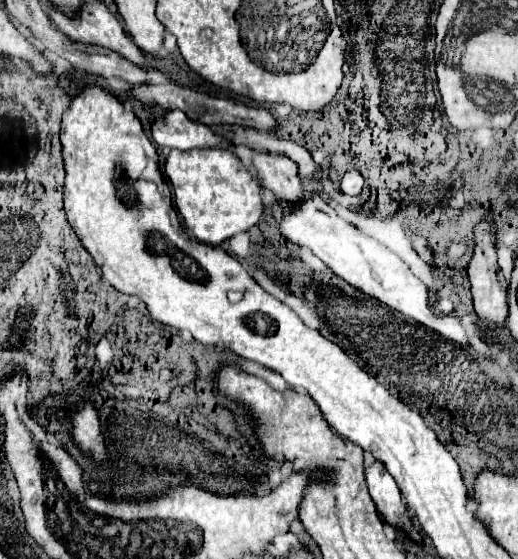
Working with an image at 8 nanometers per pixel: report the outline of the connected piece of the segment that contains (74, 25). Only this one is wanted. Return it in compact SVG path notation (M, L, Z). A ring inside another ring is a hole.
M94 2L94 4L84 4L82 10L78 12L76 18L66 18L62 12L58 10L48 10L48 16L58 24L58 28L72 40L72 42L82 42L82 44L92 44L92 46L102 46L108 50L118 52L122 58L126 58L128 62L136 64L138 68L146 68L146 58L144 54L138 50L138 46L134 46L132 38L124 32L124 28L120 26L120 22L110 14L110 10L102 4L102 2Z

